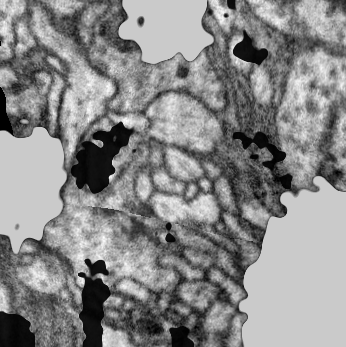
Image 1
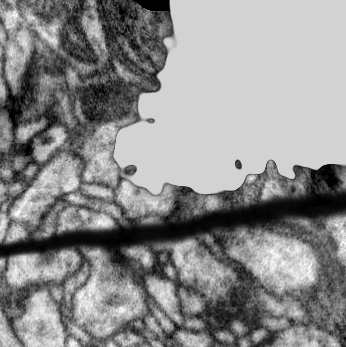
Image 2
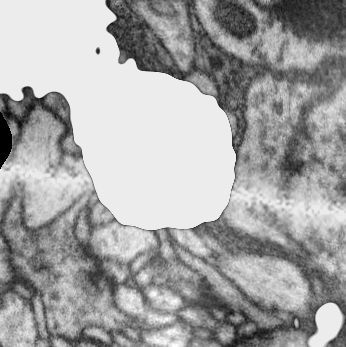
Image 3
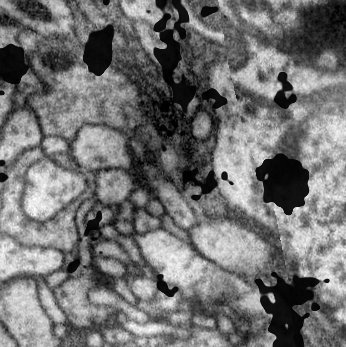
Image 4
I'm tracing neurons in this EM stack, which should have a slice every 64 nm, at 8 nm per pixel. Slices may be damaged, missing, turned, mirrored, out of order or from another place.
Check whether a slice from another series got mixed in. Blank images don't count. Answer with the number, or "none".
none

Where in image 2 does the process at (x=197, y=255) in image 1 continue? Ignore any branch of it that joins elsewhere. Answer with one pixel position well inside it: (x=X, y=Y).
(x=191, y=303)

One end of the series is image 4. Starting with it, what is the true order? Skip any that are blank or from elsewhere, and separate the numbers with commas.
4, 2, 3, 1

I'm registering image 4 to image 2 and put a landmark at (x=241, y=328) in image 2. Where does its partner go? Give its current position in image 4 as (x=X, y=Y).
(x=226, y=316)

